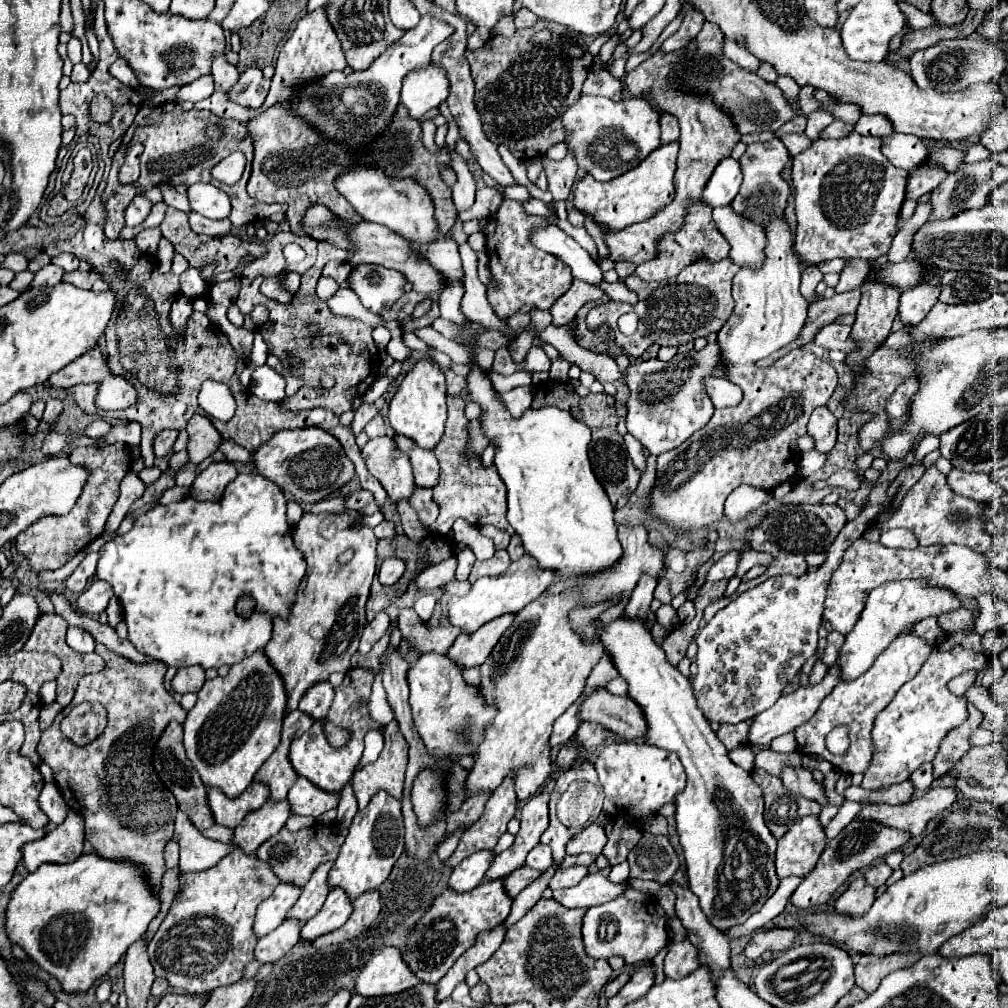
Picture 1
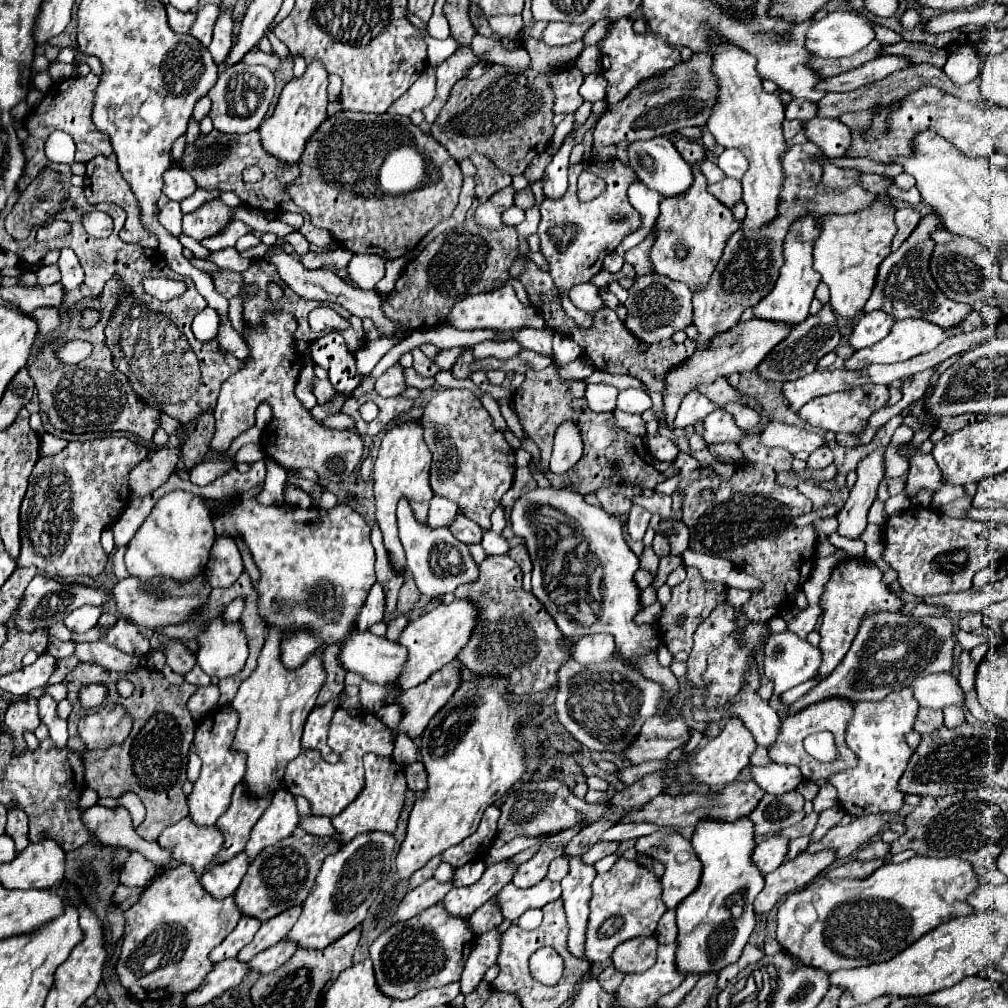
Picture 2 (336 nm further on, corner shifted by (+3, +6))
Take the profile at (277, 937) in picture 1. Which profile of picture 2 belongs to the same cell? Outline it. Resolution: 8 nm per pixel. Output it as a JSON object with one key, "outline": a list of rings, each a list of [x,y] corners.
{"outline":[[[223,959],[221,963],[217,963],[213,967],[209,977],[205,977],[205,983],[199,989],[187,993],[183,1005],[195,1007],[195,1005],[203,1005],[205,1001],[211,1001],[211,999],[219,997],[221,993],[237,987],[249,975],[249,971],[251,969],[245,961]]]}

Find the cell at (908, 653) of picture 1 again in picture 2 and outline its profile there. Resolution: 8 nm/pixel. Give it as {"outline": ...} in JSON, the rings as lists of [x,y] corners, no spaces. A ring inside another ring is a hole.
{"outline":[[[829,697],[823,701],[817,701],[805,709],[801,709],[799,713],[783,719],[781,723],[781,733],[777,737],[777,745],[773,745],[773,749],[769,749],[769,757],[775,763],[787,763],[787,765],[795,765],[801,769],[803,777],[809,781],[819,781],[819,779],[827,779],[831,773],[839,773],[843,769],[853,769],[857,765],[857,755],[847,747],[845,743],[845,731],[847,731],[847,723],[853,717],[853,703],[845,701],[845,697]],[[817,731],[831,731],[835,735],[835,743],[839,747],[841,759],[837,759],[835,763],[815,763],[815,759],[803,749],[803,739],[809,733],[817,733]]]}

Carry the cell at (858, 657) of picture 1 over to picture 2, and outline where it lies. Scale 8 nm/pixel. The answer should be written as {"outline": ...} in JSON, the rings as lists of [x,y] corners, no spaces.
{"outline":[[[785,631],[785,633],[773,633],[769,637],[769,641],[765,643],[763,647],[763,661],[765,661],[765,675],[773,681],[775,685],[775,693],[773,693],[769,700],[770,705],[775,709],[781,718],[786,717],[788,712],[788,705],[784,704],[780,700],[780,695],[783,691],[803,683],[803,681],[809,681],[811,677],[817,675],[819,671],[819,665],[821,665],[821,651],[817,647],[811,647],[807,641],[799,639],[795,633],[791,631]]]}

